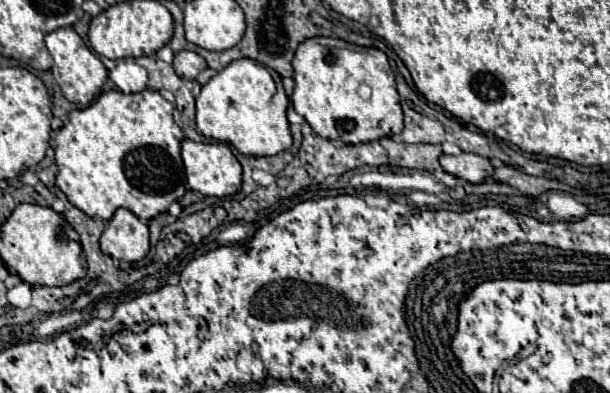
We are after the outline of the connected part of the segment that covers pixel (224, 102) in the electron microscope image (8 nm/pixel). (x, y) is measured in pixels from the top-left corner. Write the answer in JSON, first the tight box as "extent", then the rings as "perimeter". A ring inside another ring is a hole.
{"extent":[197,58,293,156],"perimeter":[[[249,58],[231,62],[217,72],[197,96],[197,132],[231,144],[241,154],[275,156],[293,144],[287,122],[289,98],[283,90],[281,76]]]}

